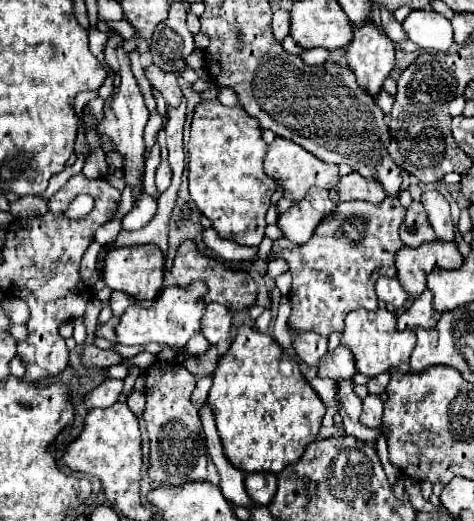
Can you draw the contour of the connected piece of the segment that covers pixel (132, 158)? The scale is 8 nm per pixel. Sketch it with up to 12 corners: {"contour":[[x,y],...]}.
{"contour":[[109,33],[105,63],[115,73],[99,131],[125,157],[125,183],[143,179],[149,119],[123,37]]}

